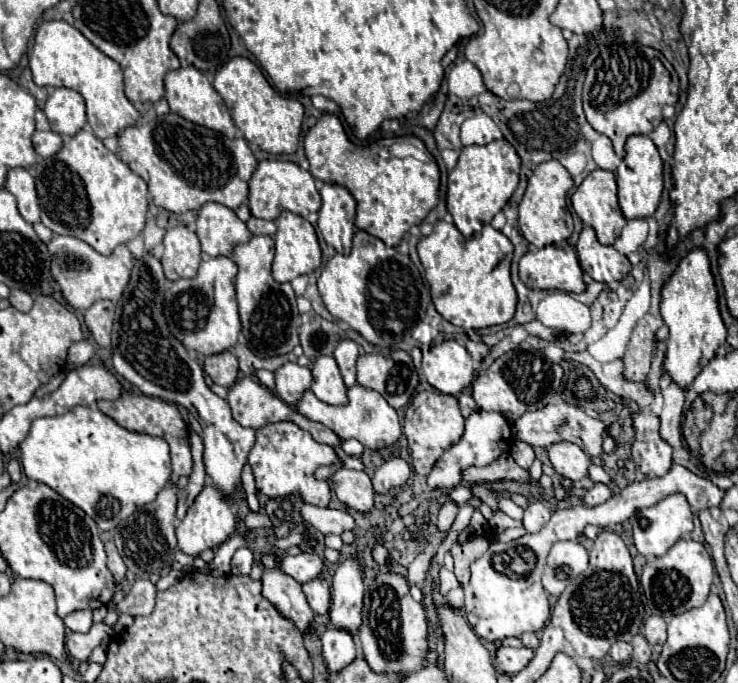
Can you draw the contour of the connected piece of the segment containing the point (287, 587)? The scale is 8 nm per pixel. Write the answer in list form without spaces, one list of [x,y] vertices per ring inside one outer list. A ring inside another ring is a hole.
[[[263,554],[261,564],[263,564],[261,594],[287,620],[291,620],[301,634],[313,632],[313,628],[311,628],[313,626],[313,610],[309,608],[309,604],[301,592],[301,584],[281,570],[279,558],[275,554]]]

